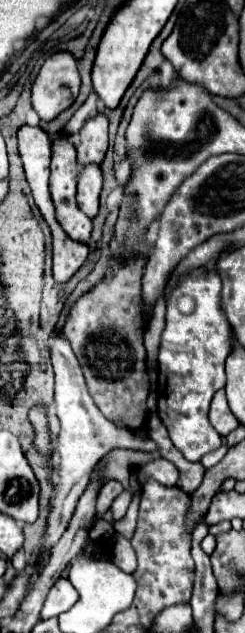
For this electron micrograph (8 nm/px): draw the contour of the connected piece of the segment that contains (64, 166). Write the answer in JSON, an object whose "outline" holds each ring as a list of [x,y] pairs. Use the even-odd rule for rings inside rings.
{"outline":[[[60,135],[52,143],[52,175],[50,193],[56,207],[56,217],[62,229],[76,241],[88,243],[92,221],[76,205],[76,149],[74,135]]]}

